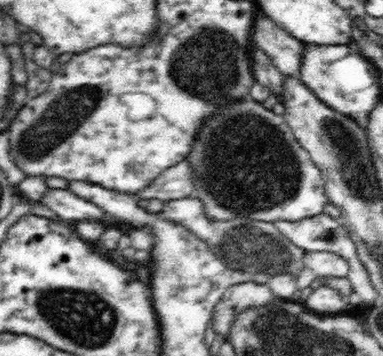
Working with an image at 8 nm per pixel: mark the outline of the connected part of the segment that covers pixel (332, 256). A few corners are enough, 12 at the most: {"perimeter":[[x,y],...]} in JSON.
{"perimeter":[[306,251],[296,287],[322,277],[346,278],[350,265],[328,251]]}

